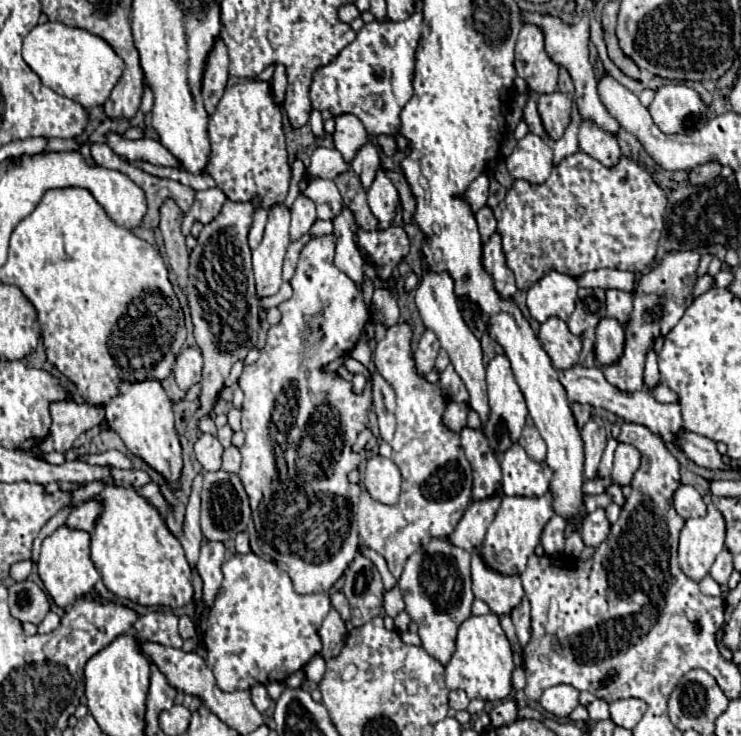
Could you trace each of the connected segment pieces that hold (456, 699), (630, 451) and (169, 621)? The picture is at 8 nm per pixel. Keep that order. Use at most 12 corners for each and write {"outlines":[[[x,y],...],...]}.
{"outlines":[[[463,691],[449,693],[449,707],[467,709],[469,699]],[[619,443],[611,479],[629,485],[641,453],[633,445]],[[161,611],[147,613],[133,623],[145,641],[177,649],[183,639],[177,617]]]}

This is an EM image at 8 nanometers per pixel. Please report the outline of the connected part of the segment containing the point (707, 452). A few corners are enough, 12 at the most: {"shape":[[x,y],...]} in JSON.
{"shape":[[691,431],[675,439],[679,451],[707,469],[725,469],[715,441]]}

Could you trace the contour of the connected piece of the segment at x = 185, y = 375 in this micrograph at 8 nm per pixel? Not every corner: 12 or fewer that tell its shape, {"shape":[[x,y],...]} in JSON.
{"shape":[[183,349],[173,369],[179,389],[201,381],[199,349]]}

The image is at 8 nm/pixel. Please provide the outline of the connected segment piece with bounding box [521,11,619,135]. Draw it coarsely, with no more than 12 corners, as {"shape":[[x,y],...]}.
{"shape":[[521,11],[545,35],[551,61],[569,71],[583,121],[617,135],[597,95],[589,61],[589,21],[569,25]]}

